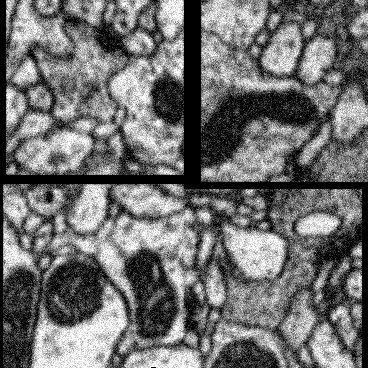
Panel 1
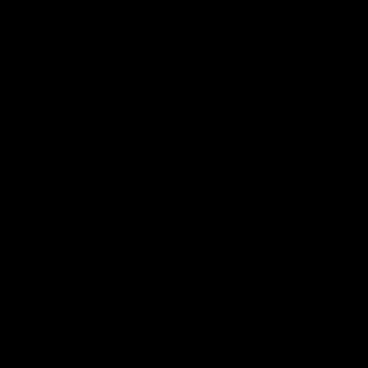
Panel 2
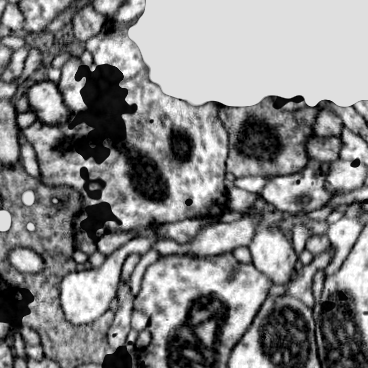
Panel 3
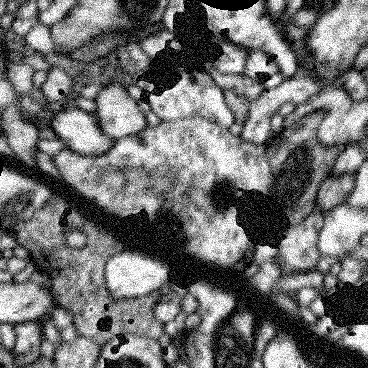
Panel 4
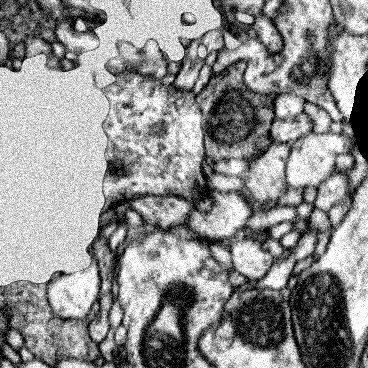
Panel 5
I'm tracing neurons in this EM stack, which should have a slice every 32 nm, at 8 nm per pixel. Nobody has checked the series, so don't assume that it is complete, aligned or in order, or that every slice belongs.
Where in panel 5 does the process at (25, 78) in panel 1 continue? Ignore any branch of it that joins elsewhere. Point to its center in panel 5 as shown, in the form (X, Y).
(287, 106)

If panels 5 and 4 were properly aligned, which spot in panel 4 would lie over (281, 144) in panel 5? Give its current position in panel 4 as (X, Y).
(321, 211)

